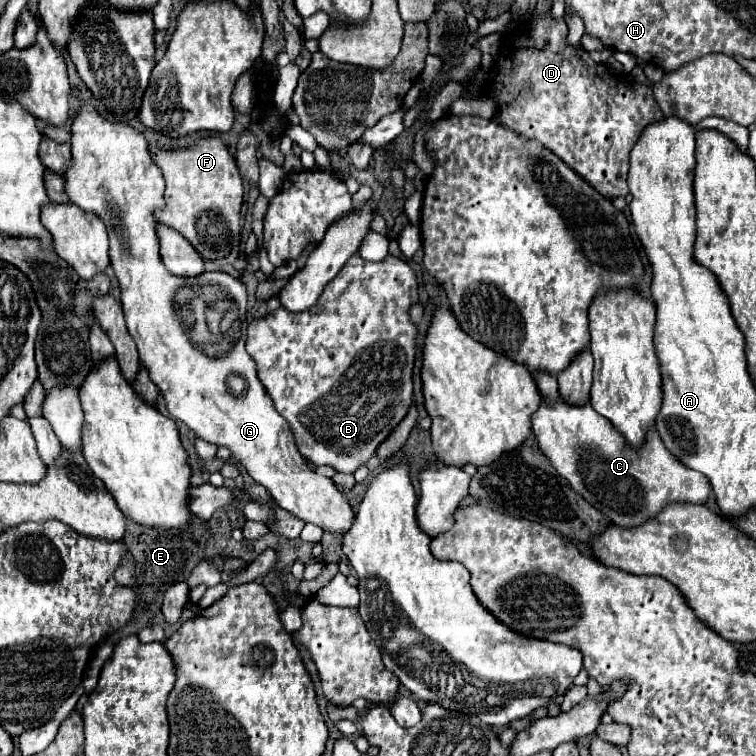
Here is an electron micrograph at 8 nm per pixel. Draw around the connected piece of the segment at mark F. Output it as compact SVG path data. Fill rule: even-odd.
M220 135L200 137L188 147L166 151L158 143L150 143L150 153L166 179L166 205L154 211L158 223L164 223L182 233L202 259L222 259L230 253L240 233L242 209L242 177L236 161L230 155Z

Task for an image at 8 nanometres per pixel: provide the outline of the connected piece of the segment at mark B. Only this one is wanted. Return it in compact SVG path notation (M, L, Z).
M354 255L348 259L348 263L340 269L340 273L326 285L322 291L318 303L302 313L290 313L282 307L274 311L272 315L266 315L258 321L252 321L248 325L248 339L246 339L246 351L256 361L258 367L258 379L266 387L268 395L274 401L276 411L290 423L292 433L296 435L296 445L302 453L302 457L310 463L318 465L330 465L338 473L354 473L358 467L366 465L368 459L376 453L378 445L386 441L386 437L392 433L392 429L406 417L410 405L412 405L412 367L416 357L416 327L410 321L410 307L418 303L418 283L414 271L408 267L406 261L388 255L384 261L364 261L360 255Z

